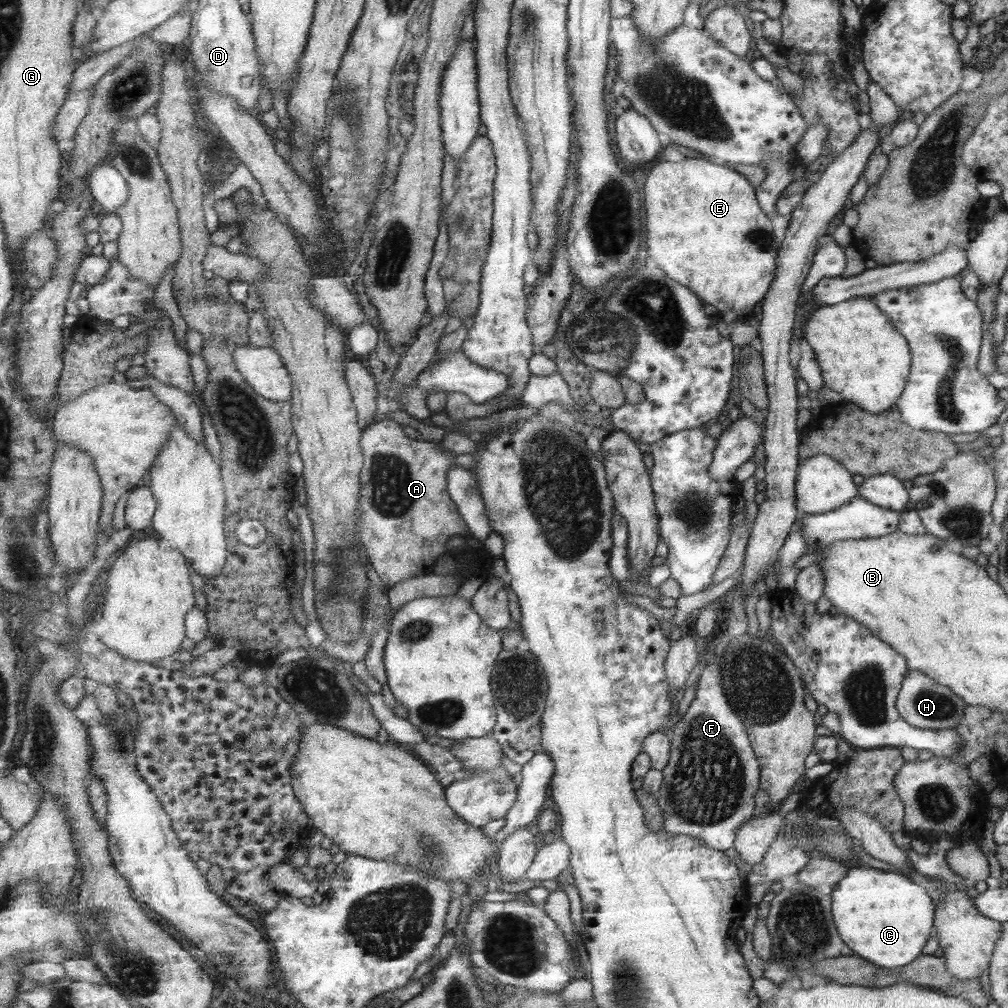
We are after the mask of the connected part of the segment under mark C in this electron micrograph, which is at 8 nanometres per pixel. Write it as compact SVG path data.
M872 867L851 868L845 873L843 880L835 886L833 894L833 922L837 922L837 930L841 930L841 938L853 946L853 952L861 958L869 958L869 962L881 968L904 969L929 940L935 928L935 906L926 890L911 882L907 875L882 871Z

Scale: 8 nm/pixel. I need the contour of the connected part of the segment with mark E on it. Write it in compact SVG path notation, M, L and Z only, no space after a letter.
M685 158L677 163L661 161L645 178L643 194L645 210L649 210L645 221L648 260L653 260L675 282L685 282L689 290L697 290L701 302L711 304L716 315L727 310L746 313L763 300L776 274L776 253L780 243L773 236L771 220L760 209L755 188L747 179L707 158Z

